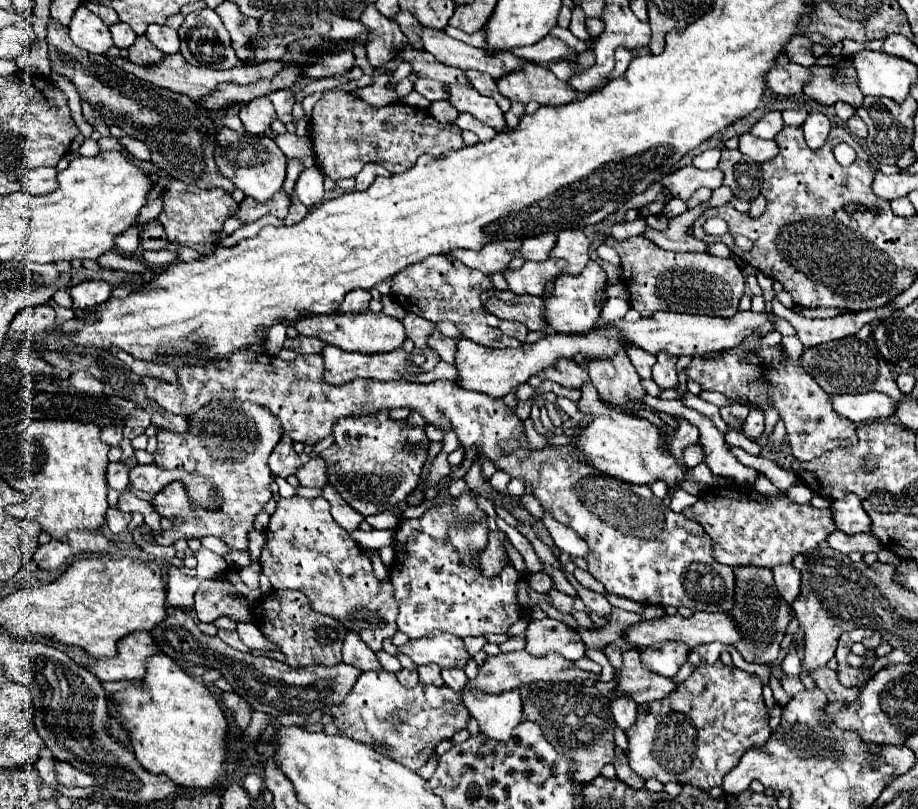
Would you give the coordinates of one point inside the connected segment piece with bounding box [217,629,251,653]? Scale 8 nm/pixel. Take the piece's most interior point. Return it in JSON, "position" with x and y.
{"position":[231,638]}

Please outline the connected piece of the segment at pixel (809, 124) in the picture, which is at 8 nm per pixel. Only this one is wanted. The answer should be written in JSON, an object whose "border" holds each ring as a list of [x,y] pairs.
{"border":[[[811,111],[809,117],[803,123],[803,131],[805,131],[807,145],[811,149],[821,149],[827,143],[827,137],[829,137],[829,131],[831,131],[831,123],[829,123],[829,119],[823,113]]]}

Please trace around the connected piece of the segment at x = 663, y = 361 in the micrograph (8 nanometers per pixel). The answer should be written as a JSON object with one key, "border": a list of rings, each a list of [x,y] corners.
{"border":[[[667,353],[657,355],[657,363],[653,365],[653,381],[661,389],[677,387],[677,371],[675,371],[675,361],[677,357],[671,357]]]}

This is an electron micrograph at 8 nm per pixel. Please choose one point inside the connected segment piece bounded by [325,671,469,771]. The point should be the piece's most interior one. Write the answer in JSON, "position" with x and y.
{"position":[411,721]}

